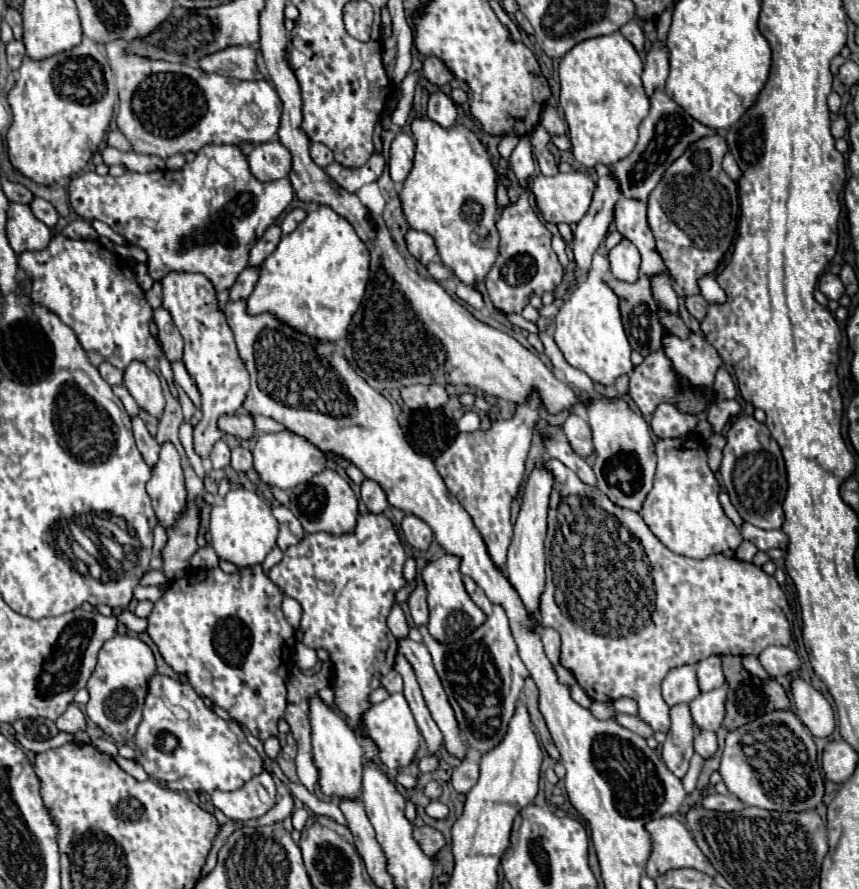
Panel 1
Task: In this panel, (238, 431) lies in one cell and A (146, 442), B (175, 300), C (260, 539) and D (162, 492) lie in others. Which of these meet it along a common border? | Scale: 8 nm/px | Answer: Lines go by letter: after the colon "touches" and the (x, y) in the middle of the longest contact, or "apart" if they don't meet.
A: apart
B: touches (219, 417)
C: apart
D: apart

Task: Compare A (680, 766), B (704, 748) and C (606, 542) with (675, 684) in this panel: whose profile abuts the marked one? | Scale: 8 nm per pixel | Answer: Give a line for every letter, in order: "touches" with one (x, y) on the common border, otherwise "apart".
A: touches (679, 703)
B: apart
C: touches (663, 679)

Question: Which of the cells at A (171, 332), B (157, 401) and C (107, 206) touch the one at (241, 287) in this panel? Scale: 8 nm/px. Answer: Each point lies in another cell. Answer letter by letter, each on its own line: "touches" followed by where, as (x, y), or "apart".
A: apart
B: apart
C: touches (237, 276)

